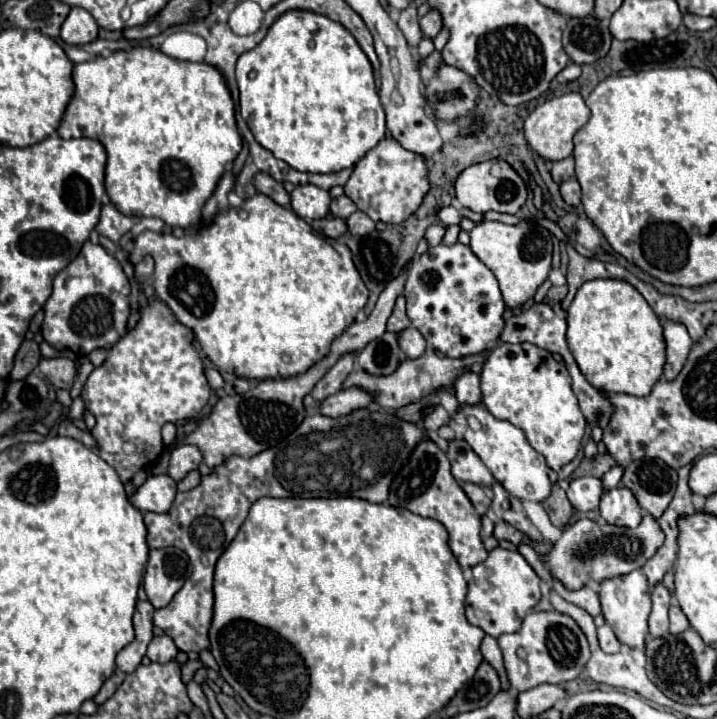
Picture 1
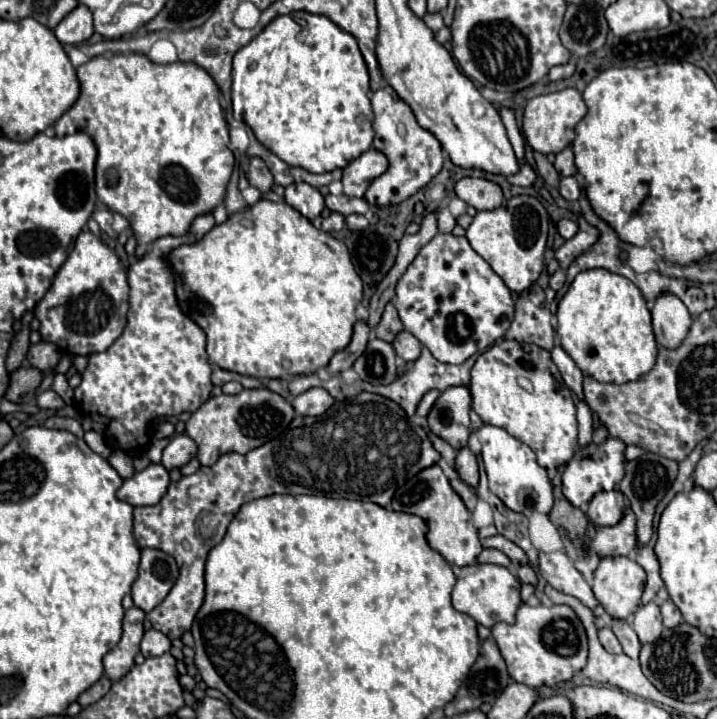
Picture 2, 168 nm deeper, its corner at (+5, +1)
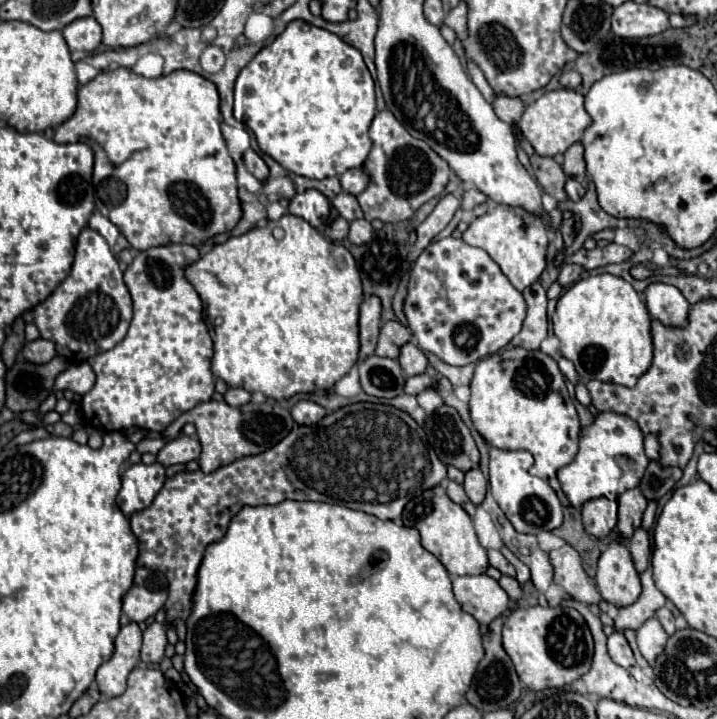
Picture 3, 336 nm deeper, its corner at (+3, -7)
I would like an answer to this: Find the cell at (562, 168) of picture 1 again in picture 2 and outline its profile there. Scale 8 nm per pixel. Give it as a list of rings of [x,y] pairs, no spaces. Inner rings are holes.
[[[567,146],[565,150],[561,150],[561,152],[557,154],[557,158],[555,158],[553,164],[555,164],[555,170],[557,170],[561,176],[573,176],[573,174],[577,174],[571,146]]]

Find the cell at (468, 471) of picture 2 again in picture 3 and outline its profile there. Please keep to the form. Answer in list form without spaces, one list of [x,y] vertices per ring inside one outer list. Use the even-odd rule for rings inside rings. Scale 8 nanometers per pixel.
[[[471,468],[469,472],[465,472],[465,484],[463,484],[467,496],[471,498],[473,504],[481,504],[481,500],[485,498],[485,490],[487,490],[487,480],[481,474],[479,468]]]

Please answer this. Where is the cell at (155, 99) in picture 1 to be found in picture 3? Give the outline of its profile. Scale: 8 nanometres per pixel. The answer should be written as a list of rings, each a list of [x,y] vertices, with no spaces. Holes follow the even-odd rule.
[[[117,68],[117,70],[103,70],[99,72],[91,82],[79,86],[79,104],[75,114],[63,122],[61,126],[55,128],[55,142],[59,144],[67,144],[67,142],[77,142],[77,140],[85,140],[93,152],[95,152],[95,170],[93,170],[93,186],[95,186],[95,206],[97,210],[107,216],[121,232],[123,236],[129,240],[129,244],[137,250],[147,250],[153,246],[163,246],[163,244],[193,244],[197,246],[203,240],[213,238],[215,234],[221,232],[229,232],[237,220],[241,218],[241,208],[239,208],[239,198],[237,198],[237,180],[239,184],[243,184],[251,194],[259,194],[259,202],[265,206],[267,210],[267,218],[269,220],[279,220],[283,214],[287,212],[286,208],[281,206],[279,202],[271,202],[265,194],[261,194],[261,182],[249,174],[243,166],[243,158],[241,158],[241,166],[237,164],[237,178],[235,178],[235,162],[229,156],[225,138],[221,134],[221,112],[219,112],[219,92],[215,88],[213,82],[209,82],[207,78],[189,72],[189,70],[175,70],[167,76],[161,78],[145,78],[135,74],[129,68]]]

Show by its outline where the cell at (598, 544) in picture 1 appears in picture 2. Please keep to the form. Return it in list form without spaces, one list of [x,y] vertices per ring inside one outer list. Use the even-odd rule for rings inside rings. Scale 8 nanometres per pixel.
[[[629,506],[615,526],[599,528],[593,542],[587,542],[587,550],[599,556],[627,556],[633,548],[637,548],[635,514]]]

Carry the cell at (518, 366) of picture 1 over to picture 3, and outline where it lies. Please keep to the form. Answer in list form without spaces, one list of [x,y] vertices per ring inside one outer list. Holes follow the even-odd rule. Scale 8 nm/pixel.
[[[507,346],[477,362],[471,380],[471,420],[479,434],[503,450],[527,450],[535,458],[531,472],[543,480],[575,460],[579,450],[579,416],[557,362],[539,352]]]

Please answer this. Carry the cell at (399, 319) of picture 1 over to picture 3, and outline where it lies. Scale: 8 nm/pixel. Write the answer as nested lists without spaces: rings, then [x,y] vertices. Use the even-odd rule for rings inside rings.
[[[389,320],[381,328],[375,354],[387,356],[387,358],[397,358],[399,356],[399,348],[403,344],[407,344],[409,340],[411,340],[409,328],[403,326],[401,322],[397,322],[397,320]]]

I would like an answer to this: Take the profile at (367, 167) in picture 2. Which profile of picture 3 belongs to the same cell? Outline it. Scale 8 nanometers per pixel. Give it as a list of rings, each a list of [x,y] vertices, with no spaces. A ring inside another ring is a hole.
[[[351,168],[351,170],[341,174],[343,192],[353,194],[353,196],[359,196],[367,188],[367,182],[369,182],[369,178],[367,178],[363,168]]]

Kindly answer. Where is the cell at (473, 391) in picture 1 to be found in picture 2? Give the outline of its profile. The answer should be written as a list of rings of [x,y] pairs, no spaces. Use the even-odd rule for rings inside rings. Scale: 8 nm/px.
[[[453,386],[445,390],[435,406],[427,414],[429,430],[451,444],[455,450],[467,446],[469,440],[469,412],[471,412],[471,394],[465,386]]]

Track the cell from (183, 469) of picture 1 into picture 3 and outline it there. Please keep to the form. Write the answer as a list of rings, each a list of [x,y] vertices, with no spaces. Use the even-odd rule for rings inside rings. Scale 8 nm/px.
[[[179,434],[177,438],[173,438],[169,444],[165,444],[159,454],[157,454],[157,462],[163,466],[173,466],[173,464],[187,464],[191,460],[199,460],[201,454],[201,444],[197,438],[193,436],[185,436]]]

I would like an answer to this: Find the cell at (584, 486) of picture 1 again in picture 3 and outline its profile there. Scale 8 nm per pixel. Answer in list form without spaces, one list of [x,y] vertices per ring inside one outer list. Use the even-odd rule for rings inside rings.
[[[601,412],[591,426],[581,430],[579,454],[571,464],[563,466],[557,472],[557,478],[569,502],[575,508],[581,508],[587,500],[601,498],[601,496],[615,500],[625,490],[635,488],[647,464],[649,460],[645,458],[645,452],[643,452],[643,434],[639,426],[627,416]],[[637,474],[639,474],[639,480],[637,480]]]

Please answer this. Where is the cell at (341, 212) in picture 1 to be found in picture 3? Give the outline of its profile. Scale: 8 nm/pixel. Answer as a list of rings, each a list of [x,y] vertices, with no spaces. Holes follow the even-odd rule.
[[[347,192],[337,194],[335,200],[333,200],[333,206],[337,208],[339,216],[343,216],[347,222],[353,222],[357,218],[363,218],[363,212],[361,212],[361,206],[359,206],[357,198],[351,196],[351,194],[347,194]]]

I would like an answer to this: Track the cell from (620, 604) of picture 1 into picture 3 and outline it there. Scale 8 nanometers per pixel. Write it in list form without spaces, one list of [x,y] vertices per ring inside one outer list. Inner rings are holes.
[[[613,542],[605,548],[599,558],[595,582],[601,598],[617,608],[631,606],[631,602],[639,598],[643,586],[625,544]]]

